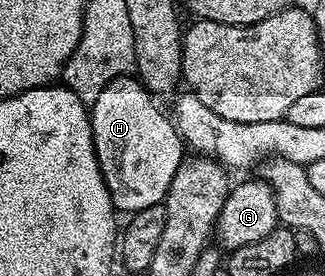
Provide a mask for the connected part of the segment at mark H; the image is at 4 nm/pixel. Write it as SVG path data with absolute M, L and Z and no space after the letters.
M121 75L108 85L104 85L100 97L96 97L96 101L89 104L96 161L100 165L104 185L108 185L108 193L114 202L115 212L133 213L140 209L159 206L172 185L172 177L176 177L176 169L182 164L184 158L182 138L178 136L178 130L174 128L171 116L162 115L154 103L157 103L155 96L151 95L137 78Z

